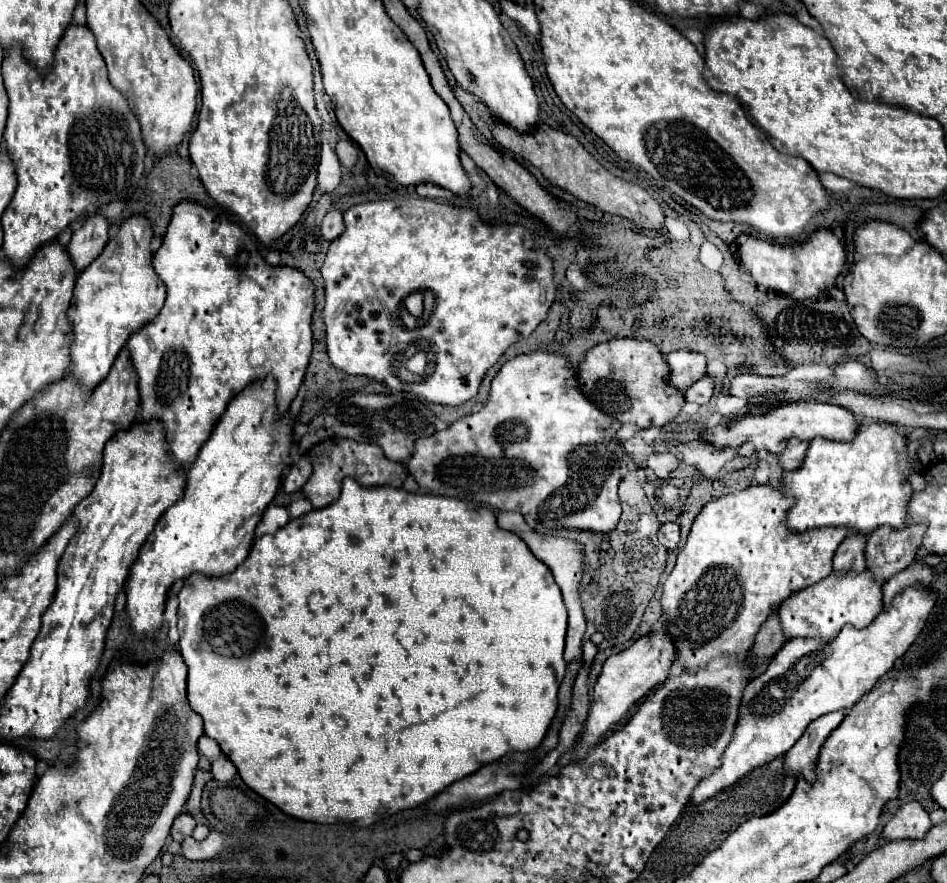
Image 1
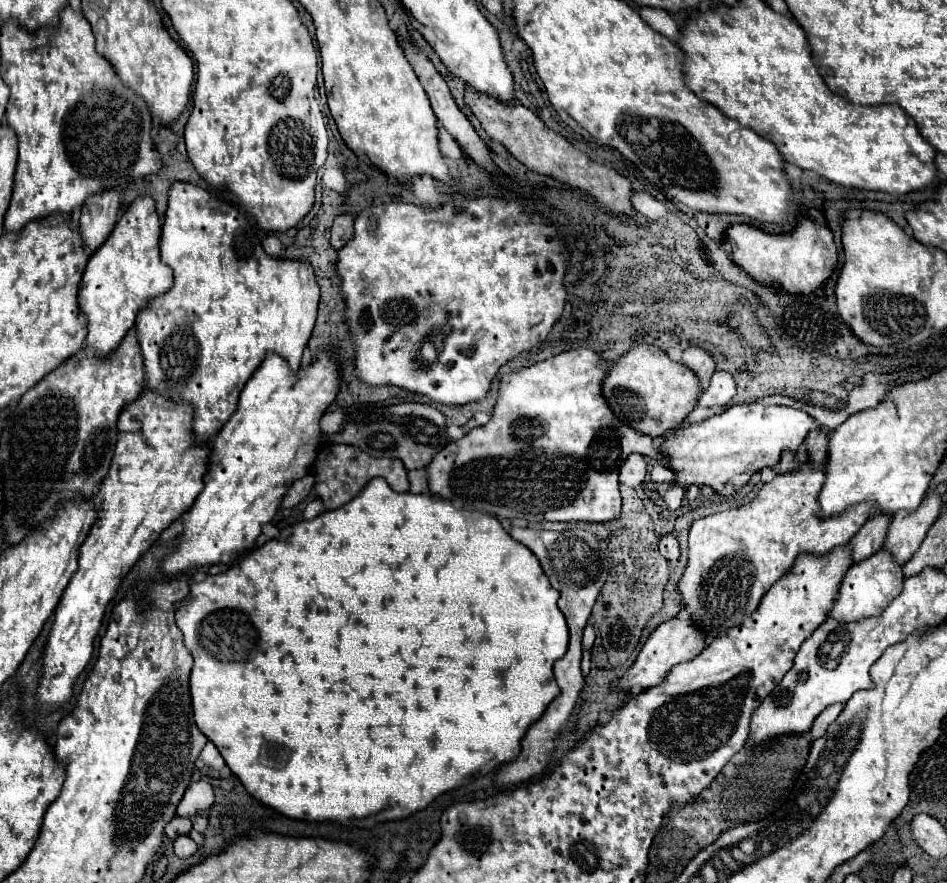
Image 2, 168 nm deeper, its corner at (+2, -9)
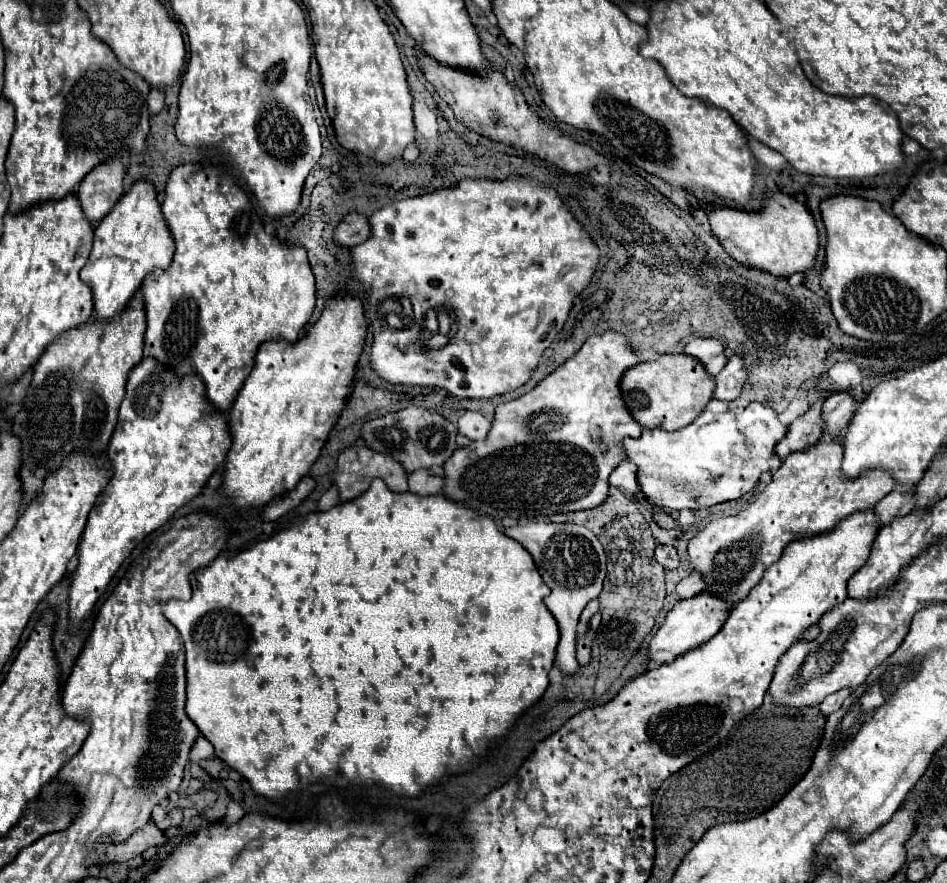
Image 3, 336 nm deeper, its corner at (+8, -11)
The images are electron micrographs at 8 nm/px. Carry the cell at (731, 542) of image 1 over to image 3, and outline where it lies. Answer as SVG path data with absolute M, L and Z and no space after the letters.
M841 439L819 441L807 451L791 453L773 473L771 483L745 511L713 519L693 535L687 545L691 567L703 575L703 591L721 597L733 607L747 599L749 591L761 581L763 573L779 561L791 541L829 533L849 515L873 509L891 491L893 481L889 481L885 473L869 473L869 477L859 477L857 481L841 481Z

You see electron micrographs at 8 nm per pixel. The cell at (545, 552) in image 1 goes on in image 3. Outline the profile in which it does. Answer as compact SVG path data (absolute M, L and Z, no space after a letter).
M527 523L505 529L505 535L519 541L533 557L543 581L549 585L551 593L545 597L545 605L559 623L559 647L557 647L557 667L563 675L573 675L579 669L575 659L575 627L585 605L599 597L605 579L605 551L599 539L583 525L571 523Z

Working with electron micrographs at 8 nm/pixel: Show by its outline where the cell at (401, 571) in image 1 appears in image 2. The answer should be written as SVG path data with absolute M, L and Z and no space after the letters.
M375 477L371 479L371 483L367 483L367 487L361 491L361 495L357 495L355 499L351 499L349 503L345 503L339 509L333 511L325 511L315 519L309 521L301 521L291 529L291 535L281 537L281 539L271 539L267 541L263 547L251 551L249 555L245 555L243 559L235 561L227 571L215 573L215 575L207 575L203 581L193 583L191 585L191 593L187 599L175 603L175 623L177 627L183 631L185 635L185 647L191 651L193 655L193 671L191 671L191 699L193 699L193 715L195 715L195 723L197 727L203 731L203 735L215 743L215 747L219 749L219 753L223 755L225 763L229 765L229 769L241 779L241 783L245 785L245 789L257 797L261 803L277 809L279 813L291 817L291 819L303 819L303 821L337 821L345 822L345 819L361 819L361 817L369 817L373 813L381 813L381 811L391 811L395 817L407 817L415 811L425 809L435 797L439 797L445 791L451 791L455 787L460 787L464 782L480 773L489 773L495 767L499 767L501 763L511 761L513 757L519 755L519 745L523 735L527 733L527 729L543 715L543 711L547 709L547 705L559 695L559 687L555 683L555 675L553 675L553 663L557 659L561 659L567 651L567 641L569 641L569 629L565 623L563 613L557 607L557 599L559 593L551 587L547 575L543 573L539 561L535 559L533 551L529 551L527 547L523 547L523 543L511 539L511 535L501 527L497 517L491 517L487 513L478 511L467 511L467 509L455 509L451 503L443 501L443 499L433 499L425 493L415 495L415 493L397 493L393 491L385 479Z

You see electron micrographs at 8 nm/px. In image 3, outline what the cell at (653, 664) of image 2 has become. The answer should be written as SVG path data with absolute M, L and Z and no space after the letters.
M699 593L693 599L685 599L679 601L665 617L663 625L657 629L657 633L653 635L651 643L649 643L649 653L647 659L651 663L659 663L665 665L669 661L675 661L677 657L685 655L691 649L701 647L703 643L707 643L725 623L729 609L725 609L725 605L721 605L721 599L717 597L709 597L709 593Z

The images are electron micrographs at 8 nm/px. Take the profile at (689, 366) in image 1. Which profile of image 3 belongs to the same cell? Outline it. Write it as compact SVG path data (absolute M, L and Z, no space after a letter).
M691 339L685 345L685 353L701 361L709 377L715 377L717 371L721 371L727 363L725 359L725 347L717 339Z

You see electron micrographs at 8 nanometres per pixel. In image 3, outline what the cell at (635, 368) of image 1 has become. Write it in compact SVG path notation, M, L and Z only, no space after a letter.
M661 355L659 359L653 361L643 361L637 363L633 367L629 367L619 383L621 389L621 397L625 399L627 411L631 413L631 417L645 429L665 429L665 431L677 431L685 425L689 425L689 421L693 421L693 417L697 417L705 405L711 401L713 395L713 379L705 373L703 365L689 355Z

